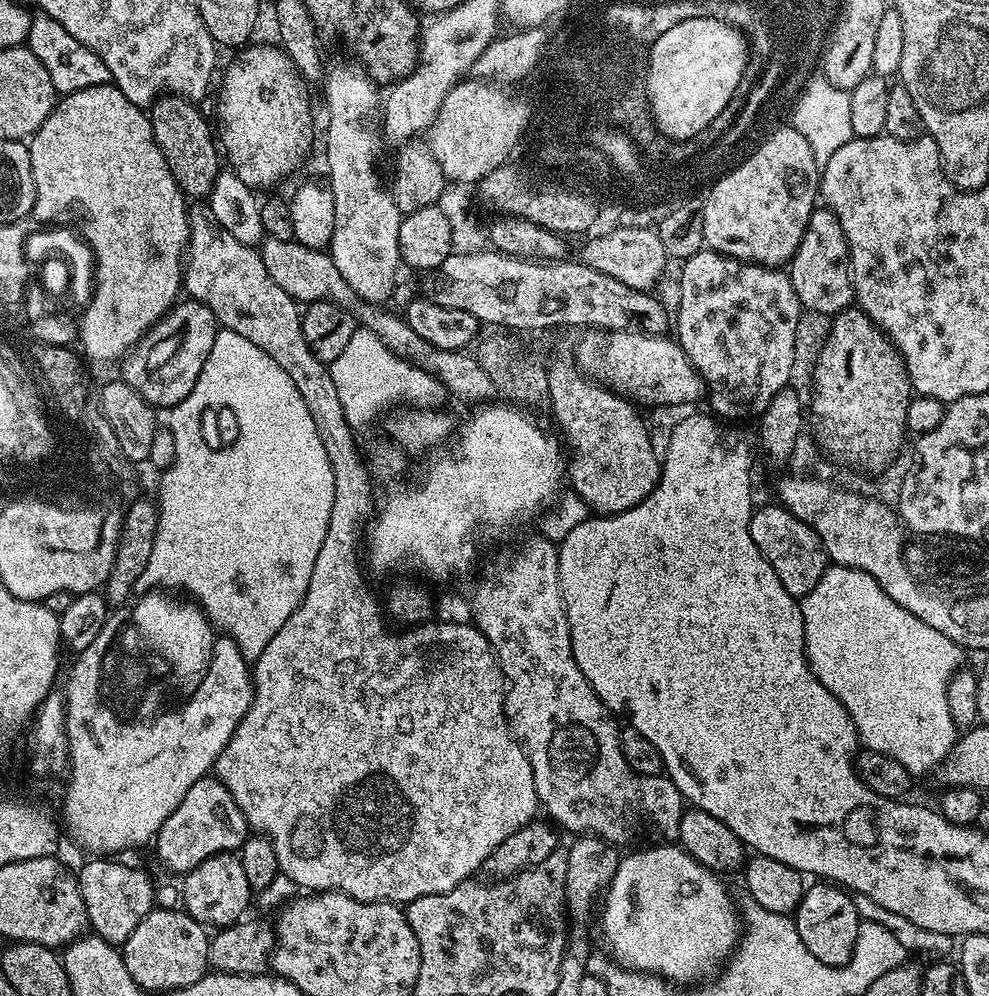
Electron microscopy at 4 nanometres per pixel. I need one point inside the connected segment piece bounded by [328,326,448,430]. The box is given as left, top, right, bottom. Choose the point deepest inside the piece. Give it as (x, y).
(368, 377)

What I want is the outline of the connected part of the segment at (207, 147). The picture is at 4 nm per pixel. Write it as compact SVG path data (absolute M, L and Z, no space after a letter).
M161 94L150 105L154 142L158 142L158 150L162 150L170 174L174 174L178 186L188 198L207 197L216 176L222 171L222 156L213 125L210 120L208 125L207 118L196 108L199 107L193 101L175 94Z

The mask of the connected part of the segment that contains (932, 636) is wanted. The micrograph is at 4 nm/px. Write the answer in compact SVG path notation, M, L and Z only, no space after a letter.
M829 566L825 568L818 586L814 586L812 592L807 592L799 601L800 613L804 619L804 650L808 657L808 665L812 672L846 706L852 721L856 726L856 735L859 743L869 752L884 752L890 758L902 762L906 770L912 773L913 777L920 778L923 772L939 769L943 760L948 757L950 750L956 745L958 739L958 725L950 712L950 706L946 702L946 690L952 676L961 667L960 655L962 649L955 644L946 634L934 630L934 626L926 626L922 618L918 618L900 605L899 600L890 598L890 594L868 572L863 572L860 568L841 568L839 566Z

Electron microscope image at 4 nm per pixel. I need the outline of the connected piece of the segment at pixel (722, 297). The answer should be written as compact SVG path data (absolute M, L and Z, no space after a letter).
M711 250L696 252L679 268L680 302L674 308L674 336L704 380L710 396L712 392L711 411L732 422L743 421L743 416L759 417L770 406L774 394L789 387L792 379L794 334L802 305L791 275L776 266L749 264Z

